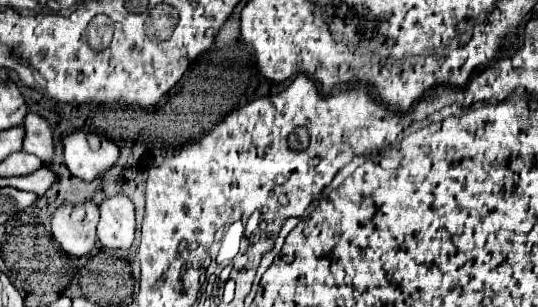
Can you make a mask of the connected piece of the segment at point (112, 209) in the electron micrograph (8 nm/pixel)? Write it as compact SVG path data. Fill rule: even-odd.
M114 196L100 204L98 240L110 250L130 250L136 232L134 204L128 196Z

